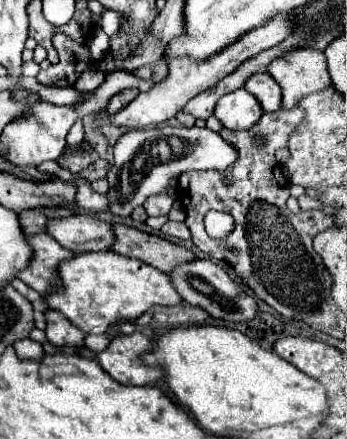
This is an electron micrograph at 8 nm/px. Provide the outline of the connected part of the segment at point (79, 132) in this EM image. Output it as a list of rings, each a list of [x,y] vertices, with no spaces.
[[[76,122],[76,124],[70,128],[70,132],[68,132],[66,144],[68,146],[76,146],[76,144],[80,144],[82,140],[84,140],[84,128],[82,128],[82,122]]]

